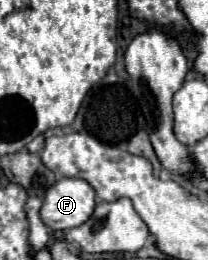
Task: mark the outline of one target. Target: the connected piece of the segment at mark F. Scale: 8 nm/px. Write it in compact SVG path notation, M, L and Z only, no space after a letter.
M61 178L45 194L39 210L41 220L53 232L75 228L91 216L95 190L81 178Z

